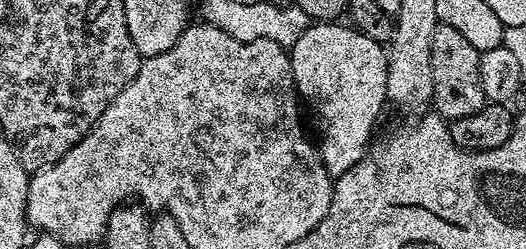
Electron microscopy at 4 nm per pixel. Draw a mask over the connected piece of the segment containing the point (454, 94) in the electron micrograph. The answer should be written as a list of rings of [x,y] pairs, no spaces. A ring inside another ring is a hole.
[[[439,23],[433,30],[431,57],[433,58],[433,108],[444,120],[460,120],[469,118],[469,114],[477,114],[483,109],[485,97],[479,73],[479,53],[469,46],[469,41],[453,26]]]

